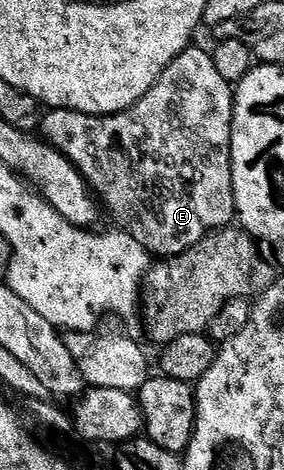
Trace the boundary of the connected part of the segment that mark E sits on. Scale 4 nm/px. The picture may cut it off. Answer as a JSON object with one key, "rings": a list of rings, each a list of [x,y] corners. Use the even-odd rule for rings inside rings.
{"rings":[[[190,47],[184,49],[176,59],[173,60],[163,71],[163,75],[129,109],[122,113],[111,113],[108,115],[94,115],[91,113],[80,113],[74,109],[49,109],[44,114],[40,132],[44,140],[48,141],[54,149],[58,149],[72,165],[81,172],[85,178],[85,184],[95,194],[96,200],[114,217],[116,228],[127,235],[131,235],[136,242],[141,243],[151,255],[164,259],[167,257],[178,257],[181,253],[186,253],[192,245],[197,245],[206,235],[229,226],[235,221],[237,204],[233,198],[233,168],[231,167],[231,131],[233,130],[233,94],[234,86],[227,79],[219,75],[218,68],[213,62],[212,52],[204,53],[201,49]]]}

